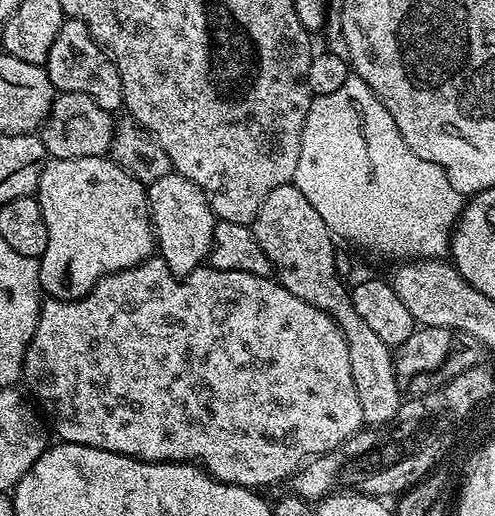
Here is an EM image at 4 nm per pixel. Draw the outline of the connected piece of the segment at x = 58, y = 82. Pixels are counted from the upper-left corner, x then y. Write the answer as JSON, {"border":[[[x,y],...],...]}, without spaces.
{"border":[[[64,20],[61,31],[57,31],[57,39],[53,39],[53,47],[49,47],[45,68],[53,87],[59,93],[89,95],[89,99],[93,99],[93,103],[102,109],[118,111],[124,108],[121,75],[110,57],[93,39],[84,21]]]}

